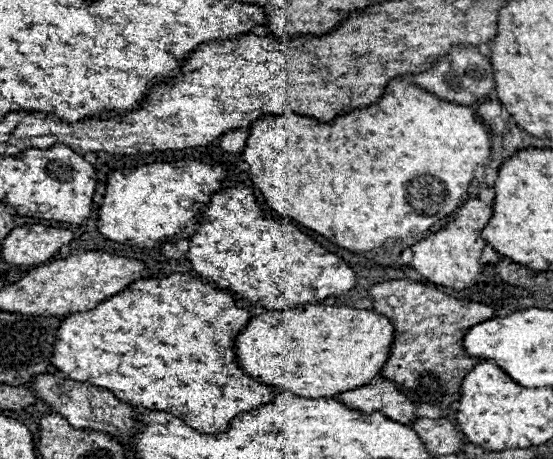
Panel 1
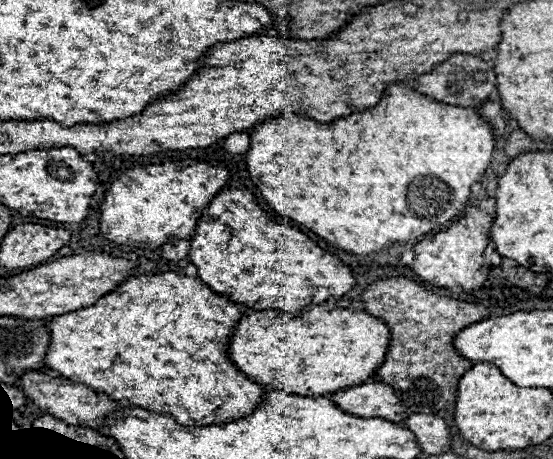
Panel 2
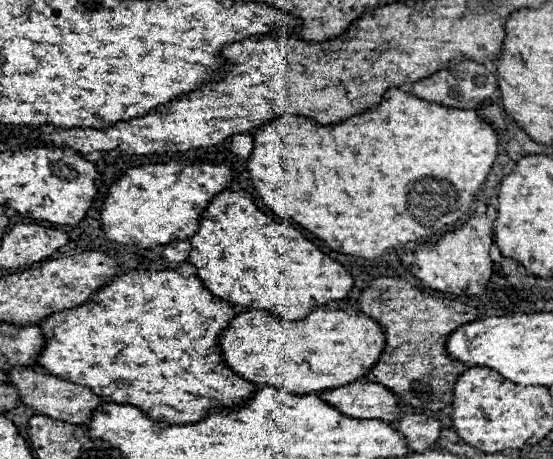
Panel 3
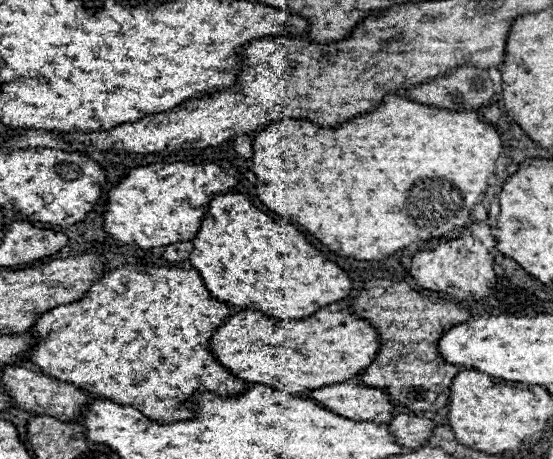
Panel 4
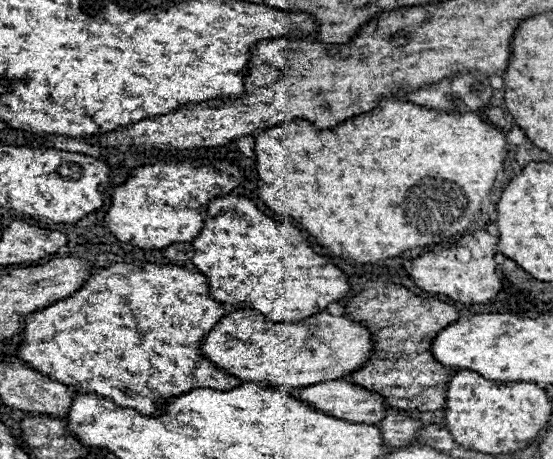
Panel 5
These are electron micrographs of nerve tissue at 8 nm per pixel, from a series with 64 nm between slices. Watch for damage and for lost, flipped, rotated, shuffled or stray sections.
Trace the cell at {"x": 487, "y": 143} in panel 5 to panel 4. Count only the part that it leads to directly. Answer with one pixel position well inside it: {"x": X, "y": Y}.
{"x": 392, "y": 178}

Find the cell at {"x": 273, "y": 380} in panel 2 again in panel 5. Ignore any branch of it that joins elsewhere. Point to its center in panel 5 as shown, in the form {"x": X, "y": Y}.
{"x": 319, "y": 349}

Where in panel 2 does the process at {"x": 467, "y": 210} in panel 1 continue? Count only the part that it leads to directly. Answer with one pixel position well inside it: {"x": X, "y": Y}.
{"x": 455, "y": 260}

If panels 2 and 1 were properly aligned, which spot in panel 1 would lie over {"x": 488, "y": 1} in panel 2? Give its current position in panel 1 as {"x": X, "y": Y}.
{"x": 488, "y": 1}

